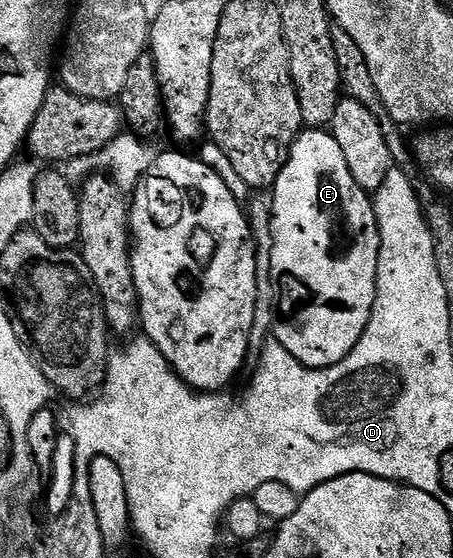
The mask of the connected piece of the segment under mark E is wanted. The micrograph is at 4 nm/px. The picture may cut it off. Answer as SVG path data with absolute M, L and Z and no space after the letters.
M304 129L296 136L292 144L292 151L284 162L280 176L276 178L276 186L271 188L270 202L272 204L272 241L273 249L270 253L270 280L274 289L273 327L272 335L275 342L286 348L302 367L333 367L348 356L358 345L366 325L370 321L370 313L374 309L376 300L376 278L378 277L378 257L380 256L380 227L376 223L376 214L372 208L369 192L364 191L354 181L349 166L346 165L345 154L334 136L324 129Z

